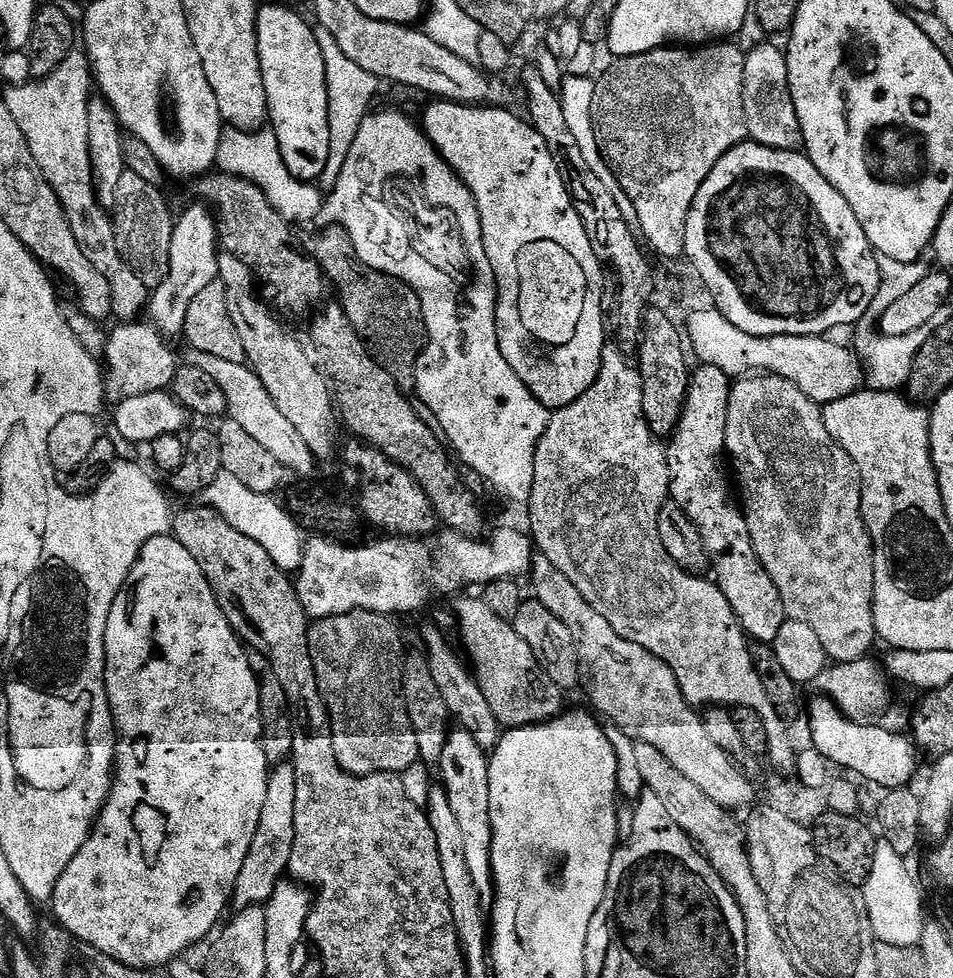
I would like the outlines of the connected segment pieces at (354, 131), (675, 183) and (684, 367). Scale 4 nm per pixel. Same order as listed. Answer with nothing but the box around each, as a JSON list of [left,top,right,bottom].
[[315,27,378,177],[593,42,749,260],[638,306,690,438]]

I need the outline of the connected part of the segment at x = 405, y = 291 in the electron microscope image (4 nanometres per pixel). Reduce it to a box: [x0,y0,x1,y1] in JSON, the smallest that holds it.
[307,223,430,394]

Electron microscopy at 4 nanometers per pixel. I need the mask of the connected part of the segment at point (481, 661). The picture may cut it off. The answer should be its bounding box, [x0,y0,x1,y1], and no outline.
[456,595,565,729]

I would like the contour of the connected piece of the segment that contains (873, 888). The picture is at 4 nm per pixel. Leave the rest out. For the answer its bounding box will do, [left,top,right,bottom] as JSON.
[862,843,926,948]

